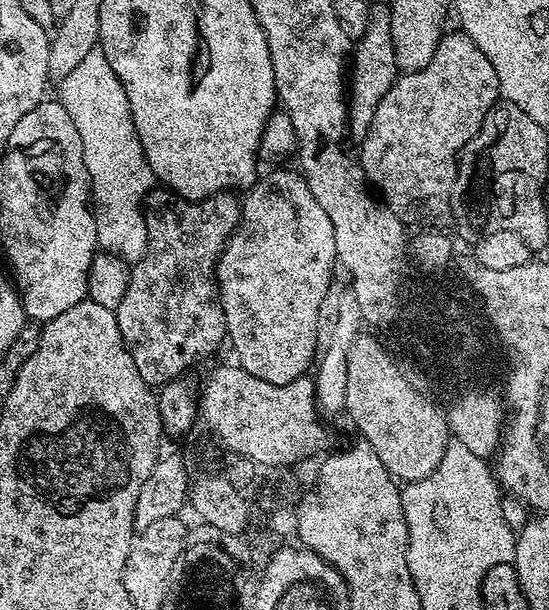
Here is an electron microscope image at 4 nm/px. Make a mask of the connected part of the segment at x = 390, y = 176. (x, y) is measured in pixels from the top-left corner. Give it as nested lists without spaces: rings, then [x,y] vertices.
[[[444,32],[441,43],[437,43],[437,51],[433,51],[433,59],[429,59],[421,71],[403,73],[396,77],[393,87],[385,91],[385,99],[381,99],[373,114],[373,123],[362,138],[363,150],[357,153],[363,176],[374,186],[387,208],[408,226],[443,227],[439,225],[451,221],[451,192],[459,170],[459,154],[470,141],[480,136],[485,115],[500,100],[499,80],[493,63],[485,59],[467,33],[451,32]]]

